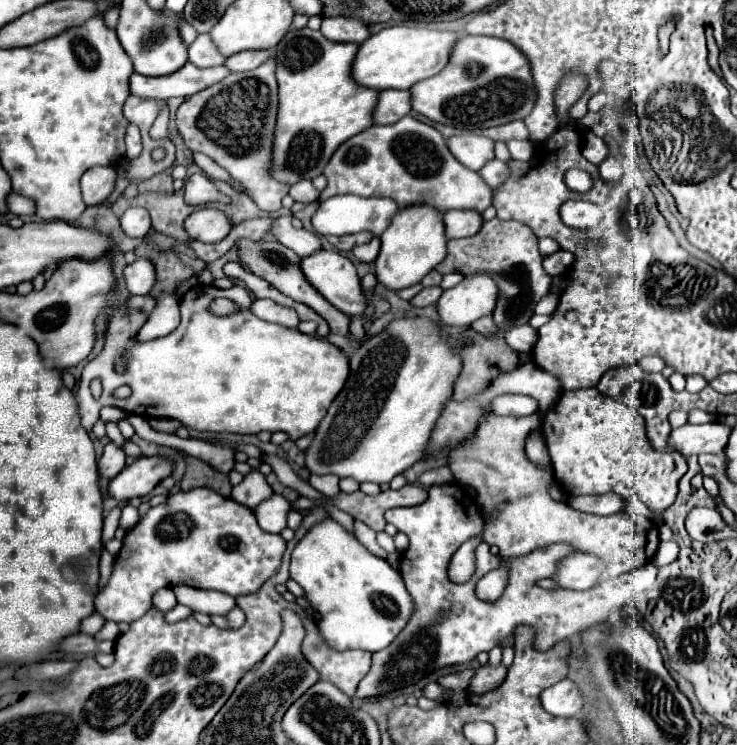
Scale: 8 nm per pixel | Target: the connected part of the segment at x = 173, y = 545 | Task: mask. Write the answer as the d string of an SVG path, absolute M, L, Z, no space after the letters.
M193 488L189 492L171 494L165 504L149 508L149 512L141 516L133 528L127 530L123 548L115 556L111 578L95 598L95 608L105 620L135 622L153 606L151 598L159 588L185 584L203 590L219 590L233 598L251 594L279 572L285 544L287 542L279 534L269 534L259 528L251 508L241 506L231 498L223 498L215 490Z

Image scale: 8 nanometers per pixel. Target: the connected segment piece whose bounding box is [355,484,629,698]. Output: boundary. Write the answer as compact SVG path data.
M459 484L431 486L429 488L429 498L423 504L411 506L411 508L391 508L391 510L385 512L385 520L389 524L393 524L399 532L405 532L409 536L409 548L401 556L401 576L403 576L403 582L407 586L407 592L415 600L415 614L409 620L407 628L395 638L395 642L387 650L379 650L379 652L373 654L371 670L359 682L355 698L371 698L371 696L387 694L391 690L397 690L397 688L403 688L403 686L411 684L411 676L413 676L413 684L415 684L417 680L421 680L425 674L431 674L433 670L439 670L439 668L445 668L445 666L453 666L453 664L467 664L479 652L489 652L493 646L501 646L509 636L513 638L513 630L519 624L533 626L537 630L535 648L549 650L553 644L557 644L561 640L571 640L573 636L581 634L589 626L595 626L599 622L611 620L613 616L617 616L621 612L621 606L625 602L623 598L629 598L629 596L621 596L617 592L617 586L611 586L611 592L609 592L609 586L605 590L603 590L603 586L597 586L597 588L591 588L587 592L575 592L575 590L551 592L551 590L541 590L537 586L537 580L553 576L559 558L567 558L567 554L575 554L577 552L573 546L567 546L567 544L545 546L543 550L533 550L525 558L513 558L509 562L507 592L503 592L503 596L495 604L481 602L475 596L477 580L483 578L489 570L499 568L499 564L501 564L499 556L493 556L489 552L489 544L479 544L479 550L477 550L477 570L475 570L475 574L473 574L473 578L469 582L465 582L465 584L449 582L447 566L449 566L451 556L455 554L455 550L465 540L469 540L473 536L479 536L481 528L483 528L481 508L477 506L473 494L465 486L459 486Z

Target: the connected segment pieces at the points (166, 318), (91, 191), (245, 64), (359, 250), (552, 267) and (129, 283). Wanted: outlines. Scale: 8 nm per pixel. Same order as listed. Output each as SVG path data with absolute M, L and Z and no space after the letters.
M163 292L157 298L147 324L141 328L139 340L145 342L145 340L155 340L155 338L171 334L179 326L179 306L177 304L179 304L179 298L175 294Z
M95 166L95 168L87 170L81 178L81 190L83 190L85 204L87 206L103 204L115 190L115 180L117 180L115 168Z
M247 50L247 52L239 52L235 56L229 56L225 66L231 72L243 72L243 70L255 70L257 66L261 66L263 62L267 62L267 58L273 58L273 50Z
M373 238L371 242L363 244L363 246L355 246L355 250L351 250L351 254L359 260L359 262L375 262L377 254L379 254L379 238Z
M557 250L555 254L551 254L551 256L547 256L545 260L543 260L543 268L545 268L545 272L547 274L551 274L551 276L559 276L559 274L565 274L571 266L573 266L573 254L571 252L567 252L567 250Z
M137 260L123 268L125 286L131 294L149 294L155 284L155 268L149 260Z

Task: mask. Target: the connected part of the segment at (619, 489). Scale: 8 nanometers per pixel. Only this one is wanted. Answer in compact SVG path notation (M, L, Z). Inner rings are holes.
M597 388L587 390L563 390L559 402L543 416L541 434L547 442L555 480L563 486L567 496L581 496L581 494L607 494L613 492L623 500L637 498L649 506L655 514L655 522L659 524L663 512L675 502L678 484L681 476L687 472L687 462L681 454L661 454L651 448L645 434L643 416L623 402L603 396Z

